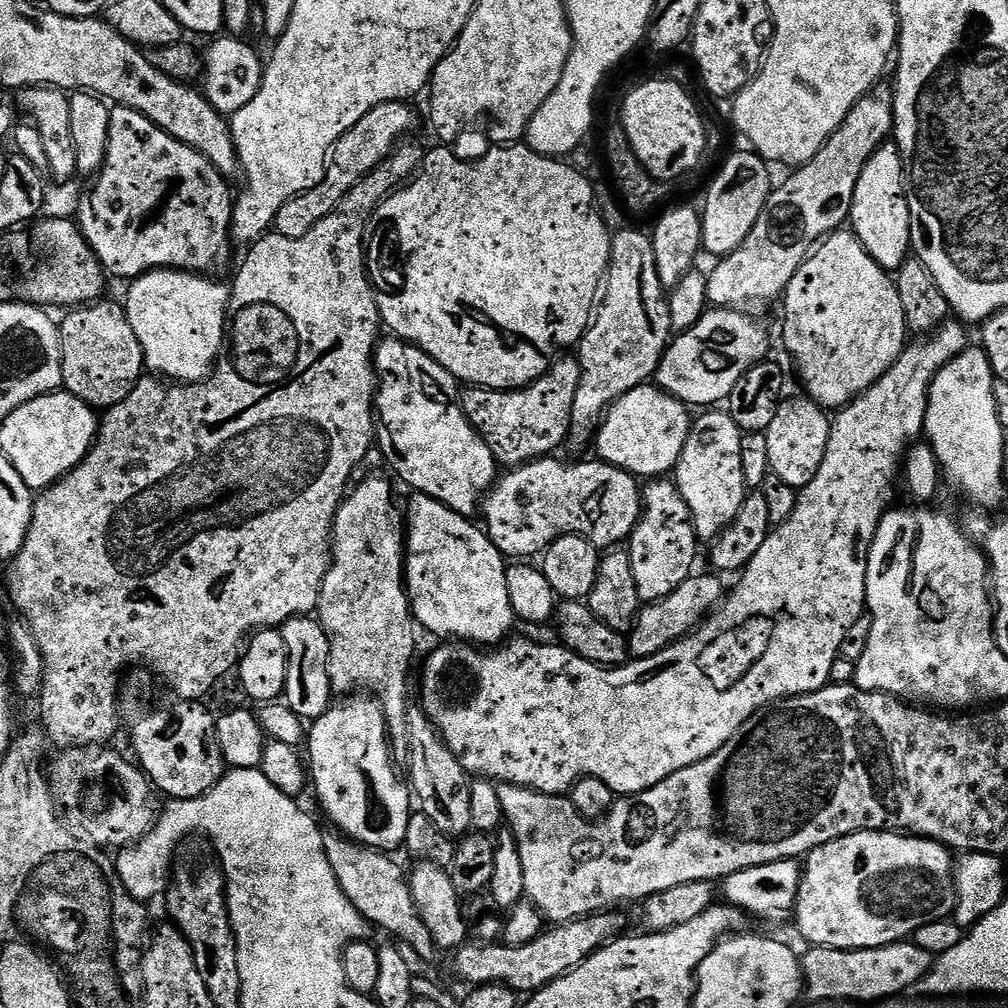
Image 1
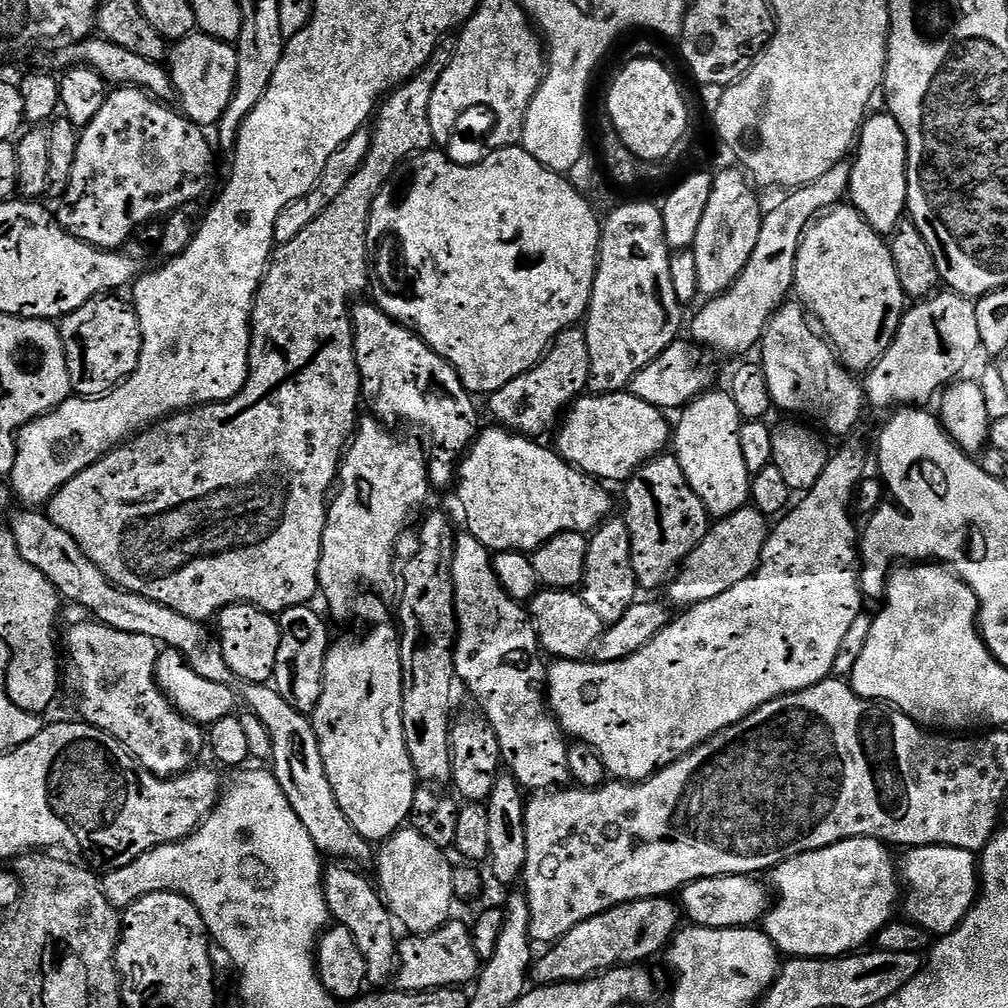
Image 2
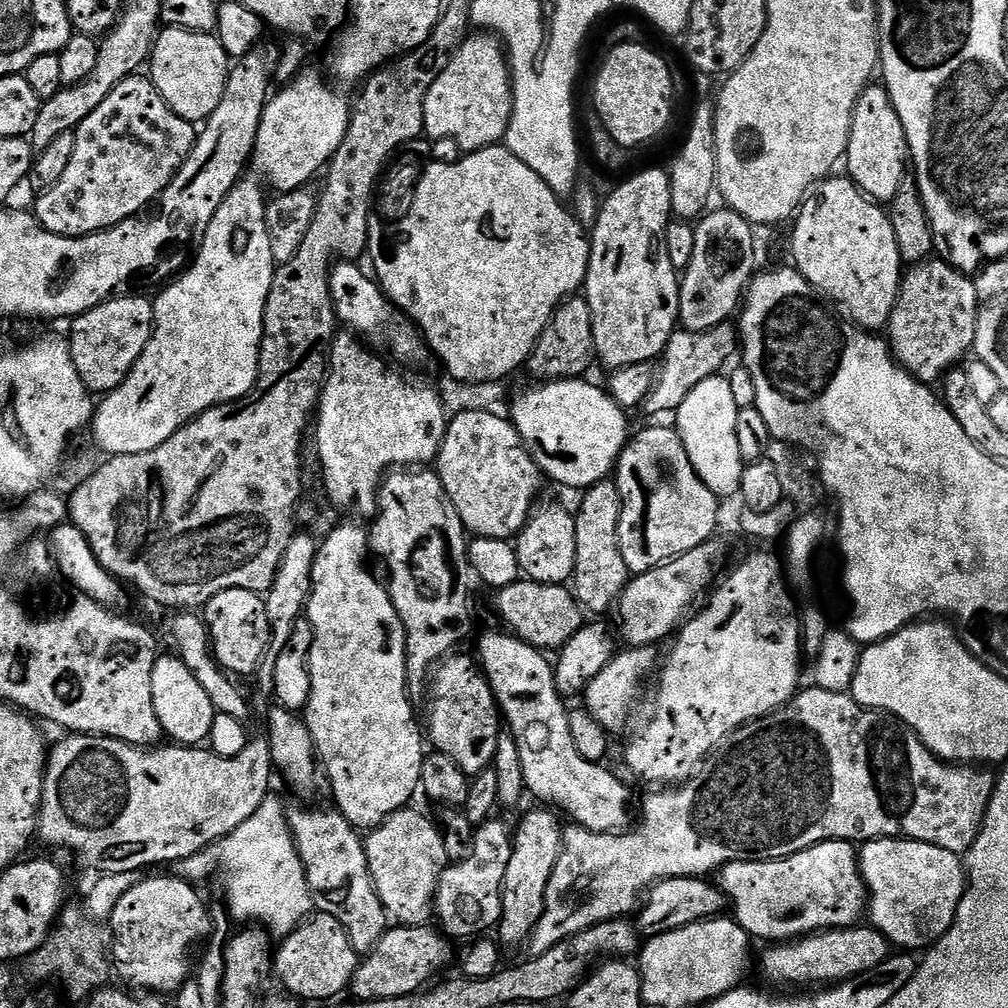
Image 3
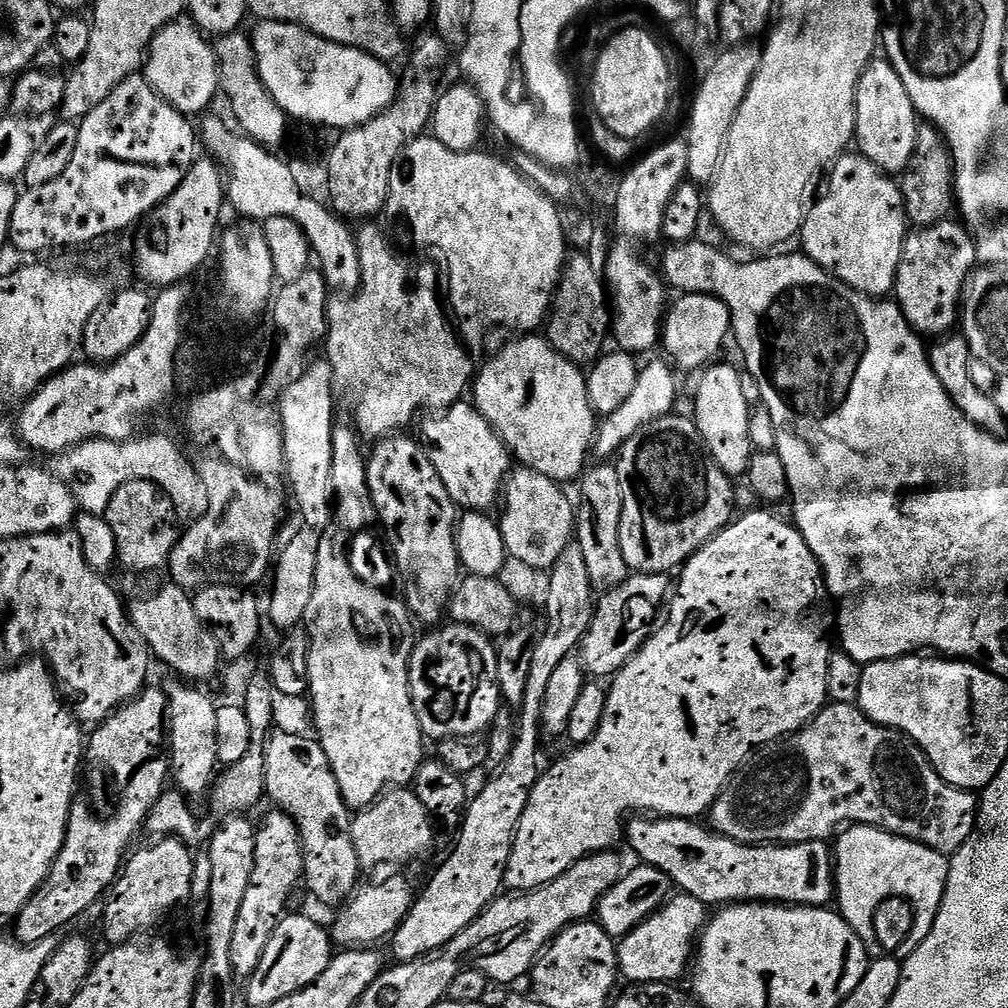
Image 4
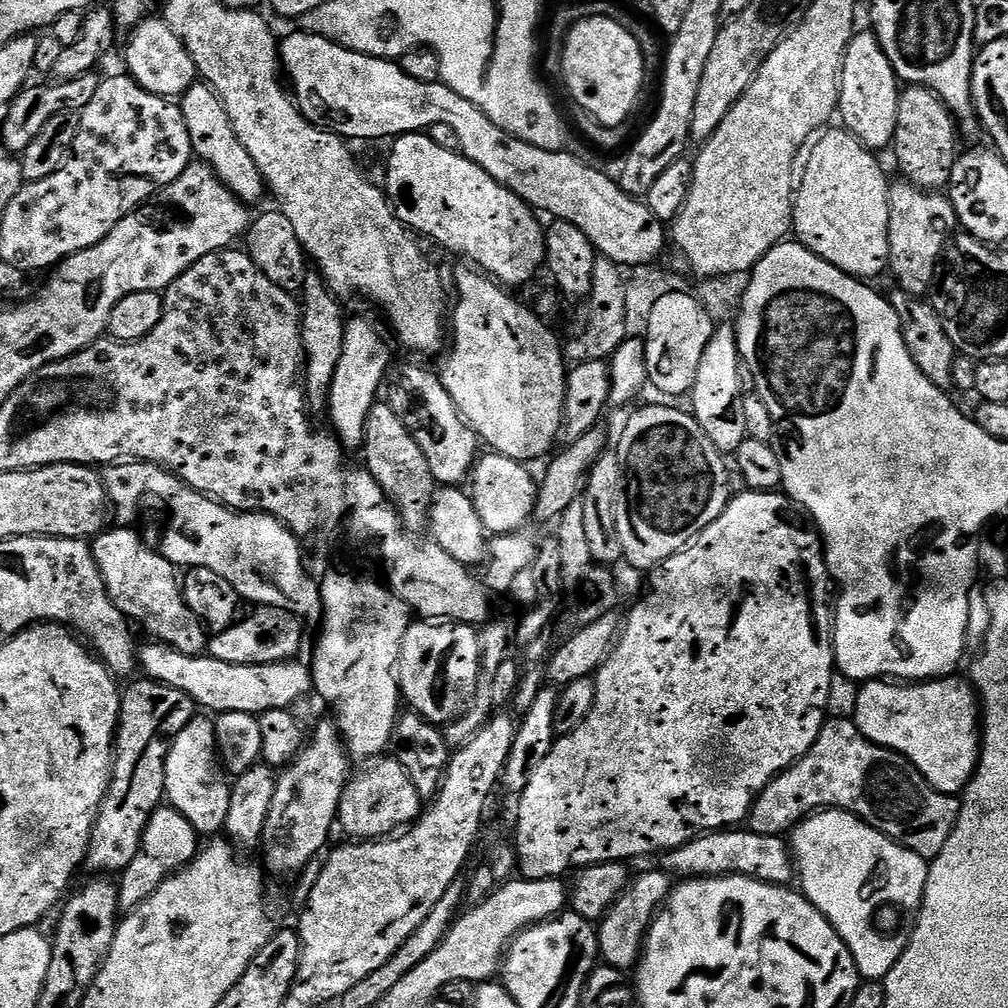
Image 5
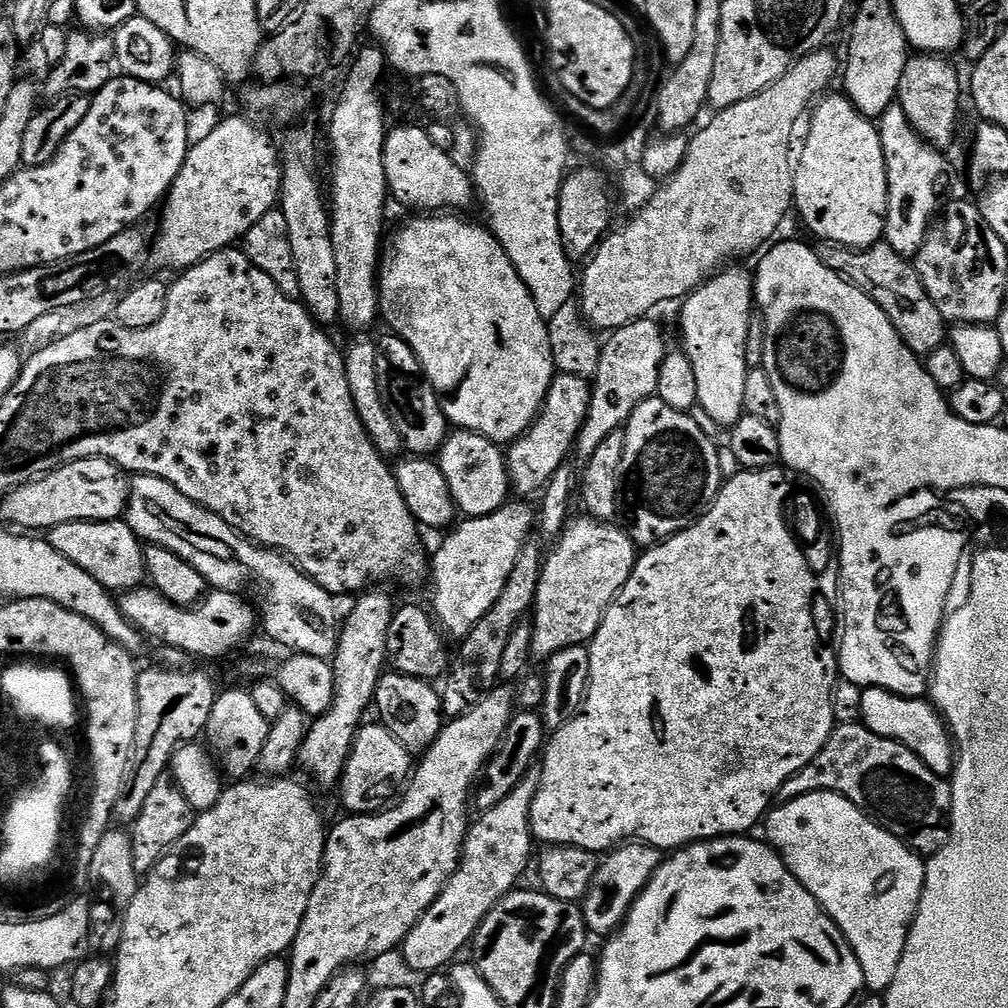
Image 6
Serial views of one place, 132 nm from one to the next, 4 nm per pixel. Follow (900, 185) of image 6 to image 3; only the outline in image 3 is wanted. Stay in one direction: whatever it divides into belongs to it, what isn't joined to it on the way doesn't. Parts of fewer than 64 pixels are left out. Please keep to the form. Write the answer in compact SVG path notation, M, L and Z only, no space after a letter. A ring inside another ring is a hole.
M929 258L911 271L909 276L907 273L901 279L896 308L888 322L886 336L890 341L890 351L900 367L921 384L932 386L936 379L937 383L947 376L973 351L976 314L981 307L982 296L976 290L975 279L951 268L947 260Z

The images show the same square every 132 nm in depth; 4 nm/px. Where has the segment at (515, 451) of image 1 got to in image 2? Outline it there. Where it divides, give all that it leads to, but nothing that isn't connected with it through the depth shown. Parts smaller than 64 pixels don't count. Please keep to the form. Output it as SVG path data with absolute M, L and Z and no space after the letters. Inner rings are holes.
M576 326L567 328L556 337L554 347L539 364L535 364L529 372L506 382L506 386L487 397L488 408L496 419L493 421L519 435L540 438L543 432L550 431L552 427L553 431L557 427L565 409L589 387L589 374L590 354L584 333Z

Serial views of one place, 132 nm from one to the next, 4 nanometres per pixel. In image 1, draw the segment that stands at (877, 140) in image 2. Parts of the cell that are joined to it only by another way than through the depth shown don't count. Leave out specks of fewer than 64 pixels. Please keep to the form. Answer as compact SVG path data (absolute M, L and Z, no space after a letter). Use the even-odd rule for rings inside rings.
M885 142L868 159L868 165L862 170L858 186L854 186L850 228L856 233L870 258L874 258L874 262L878 262L878 266L882 266L885 272L889 274L899 272L904 261L909 259L912 246L910 206L904 163L900 157L900 148L895 142Z

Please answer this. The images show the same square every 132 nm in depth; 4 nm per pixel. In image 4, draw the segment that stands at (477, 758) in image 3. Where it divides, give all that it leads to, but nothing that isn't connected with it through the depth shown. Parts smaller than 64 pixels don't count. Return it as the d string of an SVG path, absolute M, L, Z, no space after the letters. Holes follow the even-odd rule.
M448 623L433 629L421 641L413 645L411 662L408 664L411 702L418 716L419 726L427 739L434 742L448 737L475 737L487 733L502 705L499 686L497 645L491 637L469 624Z

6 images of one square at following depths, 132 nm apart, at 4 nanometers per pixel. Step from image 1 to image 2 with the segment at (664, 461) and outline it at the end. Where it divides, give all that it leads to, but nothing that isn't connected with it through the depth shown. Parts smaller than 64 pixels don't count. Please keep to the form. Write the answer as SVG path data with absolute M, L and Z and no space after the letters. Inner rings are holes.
M628 390L581 395L571 405L567 416L558 428L560 455L569 461L573 468L579 468L581 472L586 472L601 482L609 482L608 480L627 481L641 464L656 459L667 449L664 447L667 444L669 447L670 444L670 424L668 428L668 420L664 417L667 415L650 402L642 402L642 398L632 395Z

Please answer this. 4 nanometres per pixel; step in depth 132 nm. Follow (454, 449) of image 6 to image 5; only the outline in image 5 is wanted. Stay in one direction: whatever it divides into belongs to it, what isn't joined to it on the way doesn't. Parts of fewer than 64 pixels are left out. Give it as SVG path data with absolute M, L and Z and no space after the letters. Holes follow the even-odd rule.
M489 451L488 456L481 455L473 464L470 473L470 495L478 518L482 518L485 533L493 537L519 533L527 529L528 519L536 515L536 498L538 484L527 472L521 461Z

